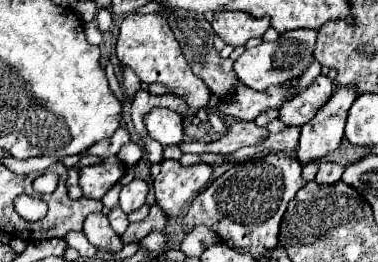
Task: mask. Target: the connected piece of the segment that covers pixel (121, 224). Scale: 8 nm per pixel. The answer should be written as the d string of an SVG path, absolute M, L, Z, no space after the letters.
M121 207L111 209L111 213L107 215L107 219L111 221L111 227L115 229L115 233L117 233L117 235L123 235L123 233L125 233L125 229L127 229L129 221L127 221L127 215L121 211Z

